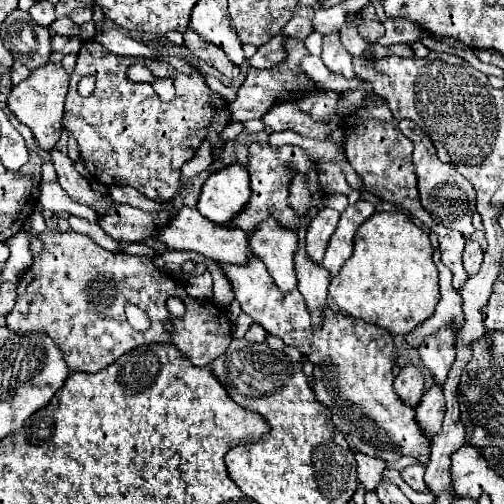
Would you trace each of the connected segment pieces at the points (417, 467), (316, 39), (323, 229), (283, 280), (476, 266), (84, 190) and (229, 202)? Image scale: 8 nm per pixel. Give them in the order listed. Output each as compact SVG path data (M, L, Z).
M412 464L412 466L402 468L400 470L400 476L416 492L428 492L426 490L426 484L424 484L424 466L422 464Z
M312 32L308 38L306 38L306 48L310 54L314 56L320 56L320 50L322 50L322 34L320 32Z
M320 208L316 220L312 218L312 222L308 224L308 234L306 234L306 250L308 256L314 262L322 262L322 256L326 252L328 240L332 236L332 232L336 230L340 214L336 210L330 208Z
M262 220L248 240L252 252L264 260L270 276L282 292L296 288L294 254L298 248L296 230L288 230L278 220Z
M466 240L462 264L464 264L464 270L466 270L468 276L474 276L476 270L480 270L480 264L482 264L482 250L480 250L480 244L478 244L478 242Z
M52 148L50 156L52 156L52 164L56 168L56 174L58 174L58 184L68 192L68 196L74 202L80 202L94 210L106 210L112 206L112 198L100 196L98 192L94 192L90 188L88 180L74 168L74 162L64 152Z
M226 166L220 172L214 172L202 186L198 212L210 222L226 226L246 208L250 194L252 190L246 166Z

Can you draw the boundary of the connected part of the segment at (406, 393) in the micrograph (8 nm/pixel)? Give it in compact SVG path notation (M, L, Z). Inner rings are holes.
M414 364L404 366L394 380L394 390L404 402L408 402L410 406L416 406L424 392L424 376L420 366L414 366Z

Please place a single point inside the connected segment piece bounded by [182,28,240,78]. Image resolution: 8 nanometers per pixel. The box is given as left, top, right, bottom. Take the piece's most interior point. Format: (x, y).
(206, 51)

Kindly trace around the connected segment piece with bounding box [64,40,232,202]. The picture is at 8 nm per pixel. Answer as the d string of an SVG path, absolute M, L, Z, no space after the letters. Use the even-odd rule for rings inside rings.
M84 42L78 60L76 60L76 70L72 72L70 80L70 90L66 96L66 106L64 106L64 128L76 138L80 146L80 156L84 160L84 166L92 174L96 182L102 182L106 186L132 186L138 192L142 192L150 200L172 200L182 186L182 164L188 162L190 158L196 156L200 150L202 142L210 142L210 154L212 160L218 160L222 150L224 150L224 140L220 138L222 130L232 122L228 102L210 86L206 84L206 78L198 72L192 74L182 74L176 72L172 66L156 60L144 60L146 66L152 70L154 78L172 78L174 88L176 88L176 98L170 102L162 102L158 94L154 92L152 84L136 84L126 78L126 70L130 64L134 64L136 58L132 56L116 56L108 52L102 44L98 42ZM82 76L94 76L96 78L96 88L90 96L82 98L78 94L78 80Z

